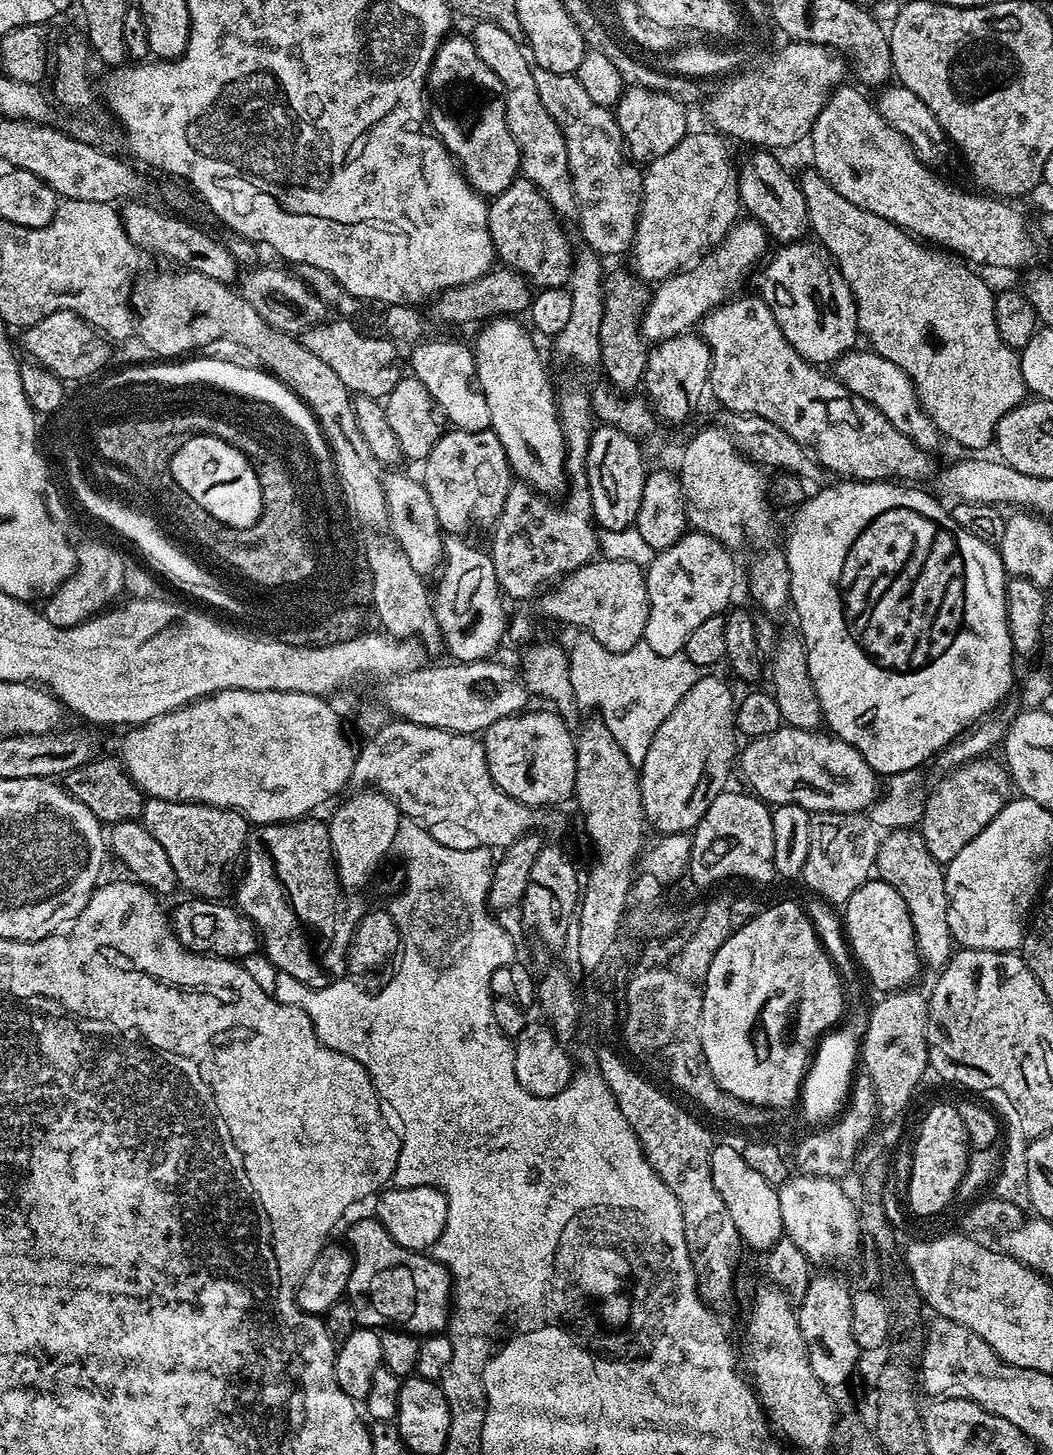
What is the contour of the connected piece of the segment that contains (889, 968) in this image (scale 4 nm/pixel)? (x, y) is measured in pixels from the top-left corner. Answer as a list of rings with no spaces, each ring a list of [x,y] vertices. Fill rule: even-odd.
[[[879,878],[868,879],[843,905],[842,921],[851,955],[857,965],[864,967],[877,993],[898,992],[915,985],[912,983],[922,969],[920,951],[910,922],[910,910],[906,910],[906,902],[902,902],[902,894],[898,894],[894,886]]]

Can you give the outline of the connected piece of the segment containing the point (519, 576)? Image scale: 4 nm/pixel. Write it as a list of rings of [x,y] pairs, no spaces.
[[[568,388],[565,392],[559,393],[556,409],[560,415],[560,425],[564,435],[564,467],[570,485],[563,497],[564,504],[556,505],[556,502],[549,497],[535,492],[529,484],[514,482],[508,488],[506,506],[502,506],[502,514],[498,514],[495,524],[490,529],[492,535],[490,555],[494,562],[494,574],[500,583],[501,593],[508,598],[513,596],[516,600],[531,601],[539,597],[540,593],[549,586],[591,562],[598,552],[598,528],[592,518],[592,503],[586,474],[586,454],[590,450],[590,438],[594,427],[591,395],[587,391],[584,393],[580,388]]]

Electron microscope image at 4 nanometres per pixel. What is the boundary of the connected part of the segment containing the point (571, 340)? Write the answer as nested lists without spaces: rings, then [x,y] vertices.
[[[580,246],[575,249],[572,261],[572,277],[568,279],[567,290],[570,293],[571,313],[568,325],[562,334],[554,338],[556,352],[568,360],[577,360],[580,364],[599,365],[600,331],[602,330],[602,314],[604,313],[604,282],[606,268],[603,268],[601,257],[591,248]]]

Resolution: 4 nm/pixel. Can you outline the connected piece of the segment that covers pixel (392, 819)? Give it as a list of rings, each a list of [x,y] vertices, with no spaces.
[[[356,790],[333,814],[332,820],[327,821],[328,837],[341,889],[364,888],[371,882],[380,859],[392,852],[394,834],[398,834],[401,819],[400,807],[389,796],[375,790]]]

